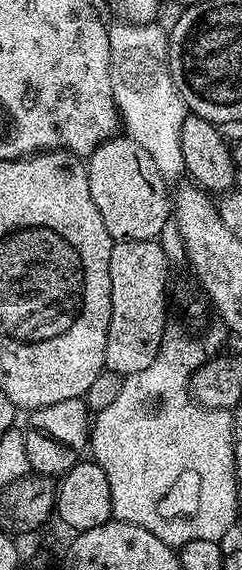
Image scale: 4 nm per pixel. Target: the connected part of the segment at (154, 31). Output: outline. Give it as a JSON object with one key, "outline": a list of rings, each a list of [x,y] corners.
{"outline":[[[120,22],[122,24],[110,24],[106,29],[108,34],[108,50],[110,51],[110,73],[112,74],[112,94],[118,107],[121,127],[125,135],[135,140],[148,155],[152,162],[156,162],[156,170],[168,182],[185,173],[184,154],[180,154],[180,130],[184,126],[184,118],[188,115],[188,109],[184,98],[176,90],[176,82],[172,82],[170,73],[170,41],[165,27],[161,28],[158,22],[137,24]]]}

